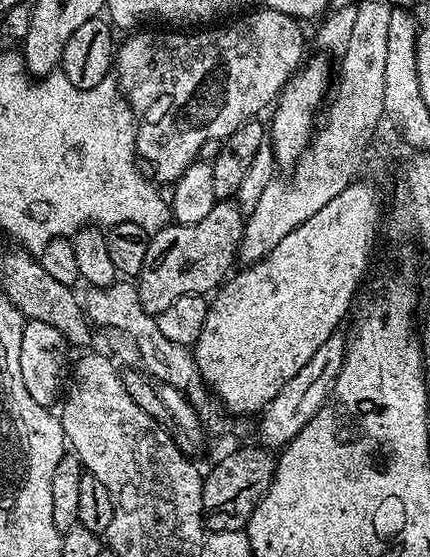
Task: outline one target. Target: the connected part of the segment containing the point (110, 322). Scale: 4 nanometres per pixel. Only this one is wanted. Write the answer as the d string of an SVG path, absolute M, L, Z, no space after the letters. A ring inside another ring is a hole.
M116 282L104 288L92 287L88 292L87 300L85 296L85 315L88 321L95 326L100 324L103 328L112 328L112 333L122 334L134 342L139 351L139 364L148 377L171 384L183 392L192 407L205 409L209 389L199 373L194 351L188 345L169 342L169 338L161 334L161 326L157 326L155 317L148 314L145 306L141 306L138 287L131 282Z

